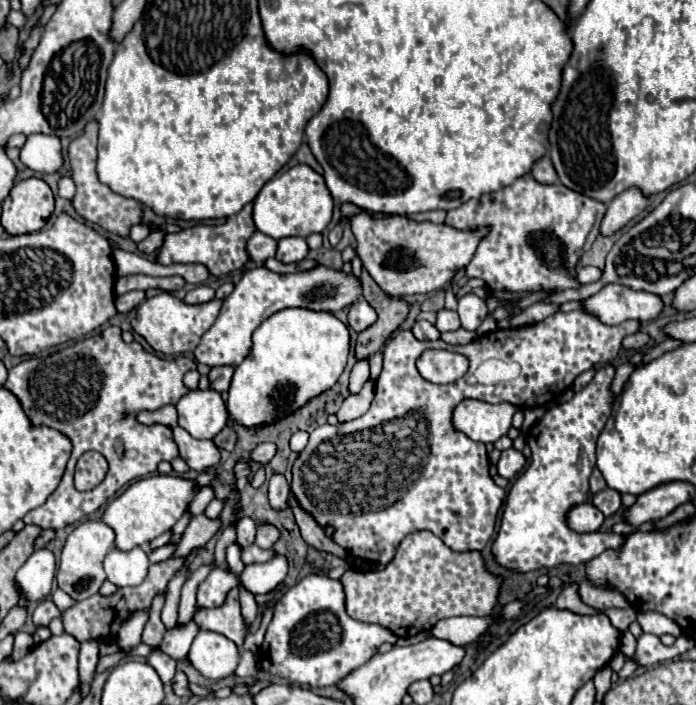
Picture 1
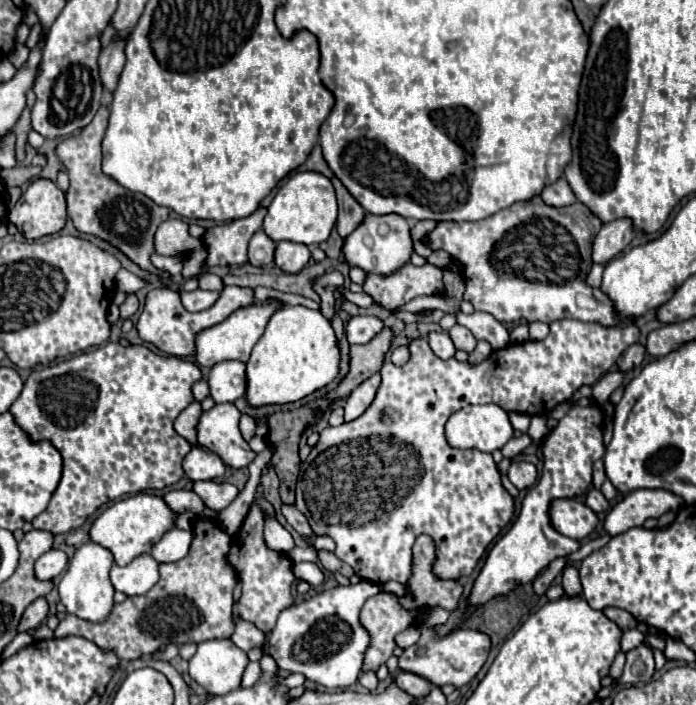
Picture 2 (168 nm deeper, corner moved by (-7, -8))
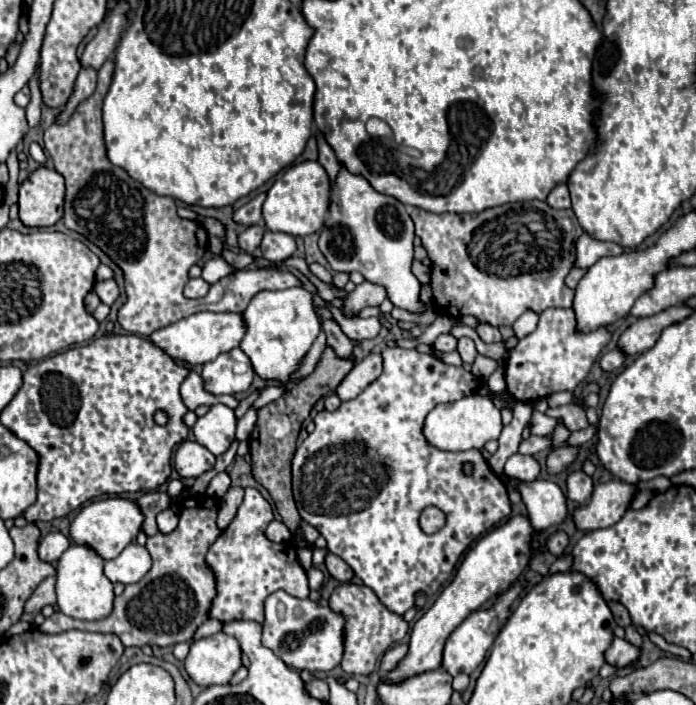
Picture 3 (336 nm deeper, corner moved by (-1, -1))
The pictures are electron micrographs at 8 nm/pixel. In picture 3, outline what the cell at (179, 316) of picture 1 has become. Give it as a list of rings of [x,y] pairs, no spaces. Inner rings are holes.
[[[107,60],[99,70],[95,94],[77,106],[69,122],[53,124],[45,130],[45,150],[49,152],[55,170],[65,178],[65,226],[87,236],[125,272],[127,302],[119,310],[119,324],[131,334],[149,336],[195,312],[219,312],[219,308],[227,308],[227,312],[243,312],[261,290],[299,286],[299,280],[291,272],[277,268],[239,270],[215,282],[205,298],[187,300],[183,296],[189,268],[197,264],[207,250],[207,232],[199,222],[181,220],[175,214],[177,206],[173,198],[157,196],[107,160],[101,106],[111,86],[111,76],[113,60]]]

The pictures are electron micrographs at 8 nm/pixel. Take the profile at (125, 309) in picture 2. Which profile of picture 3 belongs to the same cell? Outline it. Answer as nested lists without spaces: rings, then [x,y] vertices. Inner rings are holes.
[[[105,280],[105,282],[97,282],[95,284],[95,292],[101,298],[101,302],[105,302],[107,306],[111,306],[117,298],[119,298],[119,286],[115,280]]]

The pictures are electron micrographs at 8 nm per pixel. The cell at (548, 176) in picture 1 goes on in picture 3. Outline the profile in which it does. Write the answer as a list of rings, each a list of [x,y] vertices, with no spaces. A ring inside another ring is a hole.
[[[557,184],[549,196],[547,196],[547,204],[561,210],[561,208],[571,208],[571,200],[569,200],[569,190],[565,184]]]

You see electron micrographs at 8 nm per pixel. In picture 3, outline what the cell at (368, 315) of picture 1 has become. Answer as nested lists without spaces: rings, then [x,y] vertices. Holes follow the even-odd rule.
[[[329,305],[329,309],[333,318],[341,330],[345,332],[345,336],[349,340],[365,340],[365,338],[375,338],[381,330],[379,318],[359,318],[359,316],[345,316],[339,309]]]

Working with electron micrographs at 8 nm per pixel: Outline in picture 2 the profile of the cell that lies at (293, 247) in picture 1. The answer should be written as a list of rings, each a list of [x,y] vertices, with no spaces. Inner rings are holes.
[[[279,241],[275,249],[275,265],[285,273],[299,273],[307,261],[311,259],[311,253],[305,245],[293,243],[293,241]]]

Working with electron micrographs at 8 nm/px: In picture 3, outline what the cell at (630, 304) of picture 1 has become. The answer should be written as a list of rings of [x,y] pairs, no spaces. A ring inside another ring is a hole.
[[[525,200],[525,202],[513,202],[513,204],[505,204],[505,206],[497,206],[497,208],[487,208],[485,212],[479,214],[433,214],[421,208],[409,208],[409,214],[415,222],[415,234],[421,238],[429,258],[433,260],[431,266],[431,288],[433,288],[433,296],[435,296],[435,310],[441,314],[447,314],[451,318],[457,316],[475,316],[481,322],[489,322],[493,326],[511,326],[525,310],[533,310],[537,314],[541,314],[547,308],[571,308],[573,306],[573,290],[569,286],[565,286],[565,276],[569,274],[569,270],[573,268],[575,262],[575,236],[573,236],[573,220],[567,214],[567,210],[553,210],[547,202],[541,200]]]

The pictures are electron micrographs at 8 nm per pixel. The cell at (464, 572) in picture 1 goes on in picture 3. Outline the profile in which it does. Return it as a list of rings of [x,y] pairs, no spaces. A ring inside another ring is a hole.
[[[349,582],[339,584],[329,598],[329,606],[335,612],[341,612],[347,620],[345,622],[345,654],[343,654],[341,668],[349,676],[357,676],[357,674],[371,676],[377,670],[377,662],[381,654],[385,654],[389,646],[397,644],[407,634],[407,628],[409,628],[409,624],[399,614],[389,612],[387,606],[381,604],[377,594],[373,594],[373,590],[369,590],[367,586],[357,586]]]

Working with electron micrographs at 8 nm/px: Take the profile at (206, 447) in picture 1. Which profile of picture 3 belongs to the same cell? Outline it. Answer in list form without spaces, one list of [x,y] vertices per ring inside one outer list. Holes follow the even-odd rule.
[[[185,440],[179,444],[175,452],[175,470],[183,478],[197,478],[203,472],[211,470],[215,464],[215,456],[201,444]]]

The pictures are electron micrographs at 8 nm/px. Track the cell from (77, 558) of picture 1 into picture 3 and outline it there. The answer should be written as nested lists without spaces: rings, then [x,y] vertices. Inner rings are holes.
[[[71,544],[57,562],[57,606],[79,620],[107,618],[113,608],[113,584],[103,574],[103,558],[85,544]]]

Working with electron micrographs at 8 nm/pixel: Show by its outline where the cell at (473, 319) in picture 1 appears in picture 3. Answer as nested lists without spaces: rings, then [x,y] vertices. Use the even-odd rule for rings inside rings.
[[[479,322],[477,324],[477,334],[483,342],[501,342],[501,334],[499,334],[499,328],[487,324],[487,322]]]

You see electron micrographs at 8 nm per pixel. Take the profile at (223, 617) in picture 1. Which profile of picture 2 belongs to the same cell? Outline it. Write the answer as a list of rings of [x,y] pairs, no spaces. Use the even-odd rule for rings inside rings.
[[[195,517],[193,541],[191,541],[191,549],[189,549],[187,557],[173,561],[173,563],[159,563],[161,579],[157,581],[157,585],[153,589],[149,589],[145,595],[127,597],[123,603],[117,603],[105,623],[91,623],[91,621],[79,619],[75,615],[67,615],[57,625],[55,637],[69,637],[69,635],[85,637],[85,639],[97,643],[101,649],[115,651],[125,661],[133,661],[143,655],[155,653],[161,645],[161,633],[175,633],[177,645],[183,645],[183,643],[197,643],[199,645],[209,639],[231,637],[231,633],[235,629],[231,609],[233,609],[233,589],[237,585],[237,575],[225,559],[225,555],[229,551],[229,543],[231,543],[231,537],[219,527],[219,523],[215,519]]]

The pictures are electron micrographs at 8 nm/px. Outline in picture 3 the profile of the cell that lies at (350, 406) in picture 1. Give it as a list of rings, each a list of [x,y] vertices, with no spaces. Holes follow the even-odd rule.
[[[369,354],[363,360],[357,360],[353,370],[345,376],[345,380],[337,386],[335,394],[341,402],[349,402],[357,398],[373,380],[377,380],[381,374],[381,356]]]

